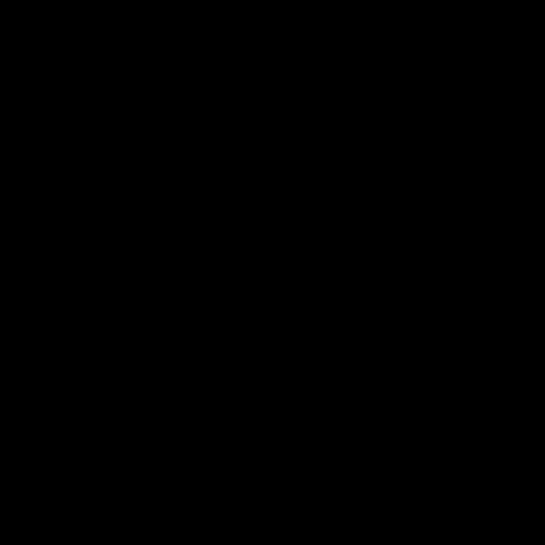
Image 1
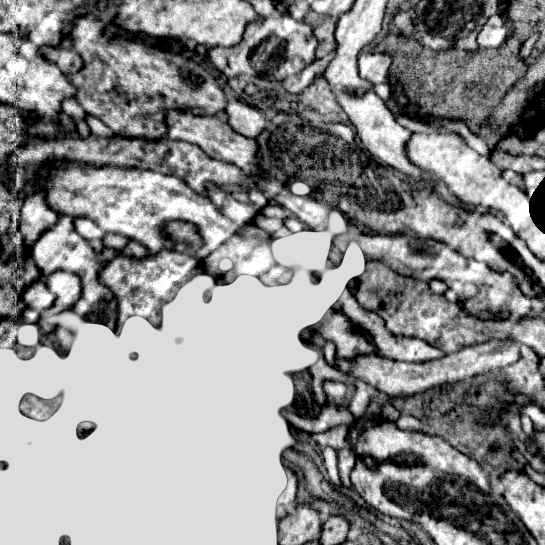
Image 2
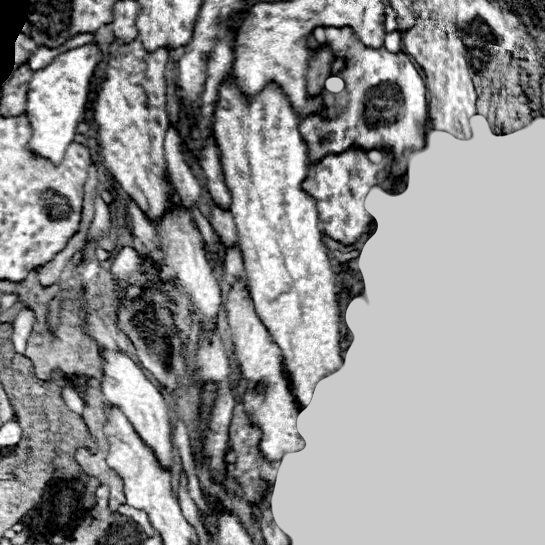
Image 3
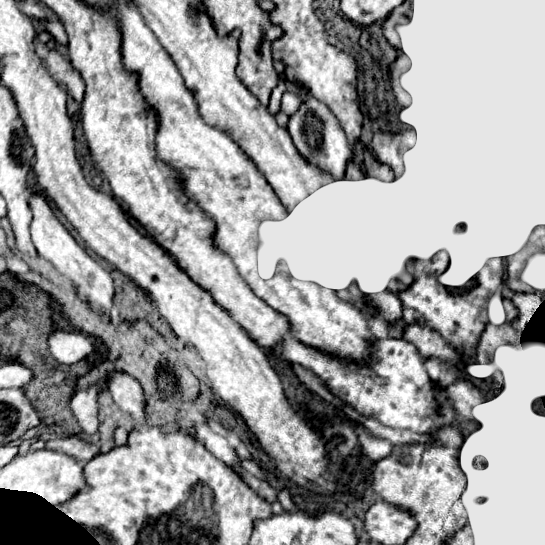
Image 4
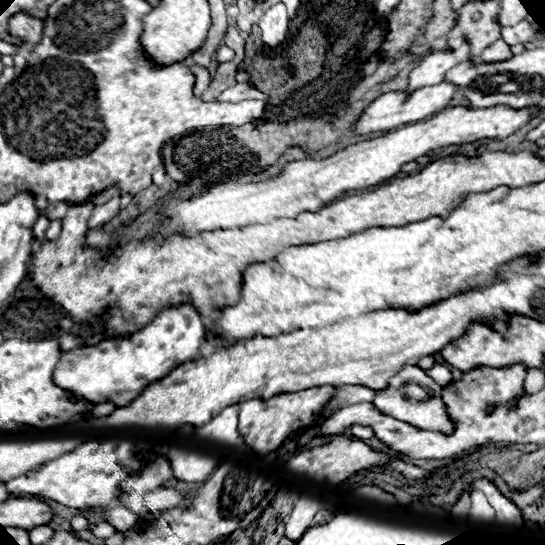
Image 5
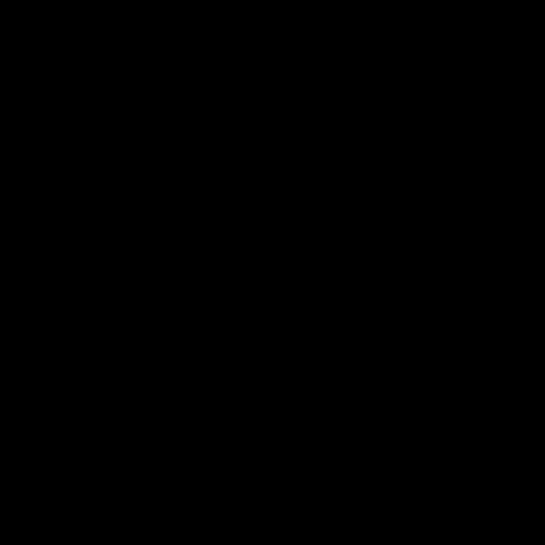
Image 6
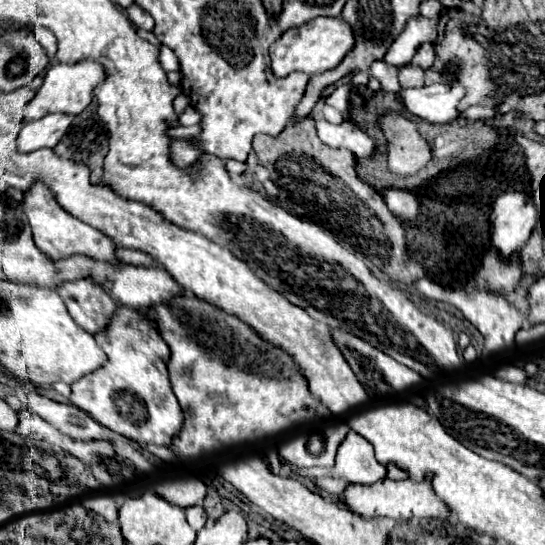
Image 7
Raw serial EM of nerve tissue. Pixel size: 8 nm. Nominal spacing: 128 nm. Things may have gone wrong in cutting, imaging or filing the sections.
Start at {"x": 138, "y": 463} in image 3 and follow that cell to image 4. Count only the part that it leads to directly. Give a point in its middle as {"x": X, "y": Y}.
{"x": 5, "y": 160}

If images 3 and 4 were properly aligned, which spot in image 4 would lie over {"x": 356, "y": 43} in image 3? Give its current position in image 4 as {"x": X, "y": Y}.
{"x": 473, "y": 346}

